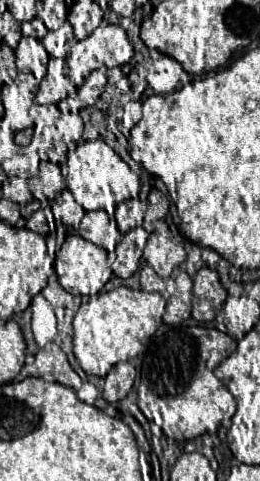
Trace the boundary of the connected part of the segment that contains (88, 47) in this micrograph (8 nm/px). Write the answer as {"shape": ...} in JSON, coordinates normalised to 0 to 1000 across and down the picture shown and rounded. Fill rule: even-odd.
{"shape":[[[412,50],[358,62],[327,83],[304,83],[273,96],[258,137],[265,158],[288,179],[312,179],[327,162],[388,141],[473,137],[512,116],[512,96],[488,79],[488,67],[458,50]]]}

